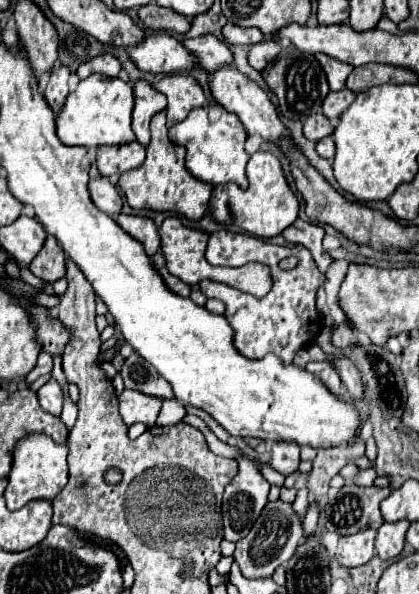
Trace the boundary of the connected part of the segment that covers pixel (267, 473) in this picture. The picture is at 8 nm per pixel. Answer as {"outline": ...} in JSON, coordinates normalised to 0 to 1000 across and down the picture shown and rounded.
{"outline":[[[623,783],[618,790],[623,790],[628,803],[632,803],[632,806],[637,806],[647,816],[661,816],[661,820],[671,820],[671,816],[675,816],[680,803],[675,803],[666,793],[656,793],[647,783]]]}

